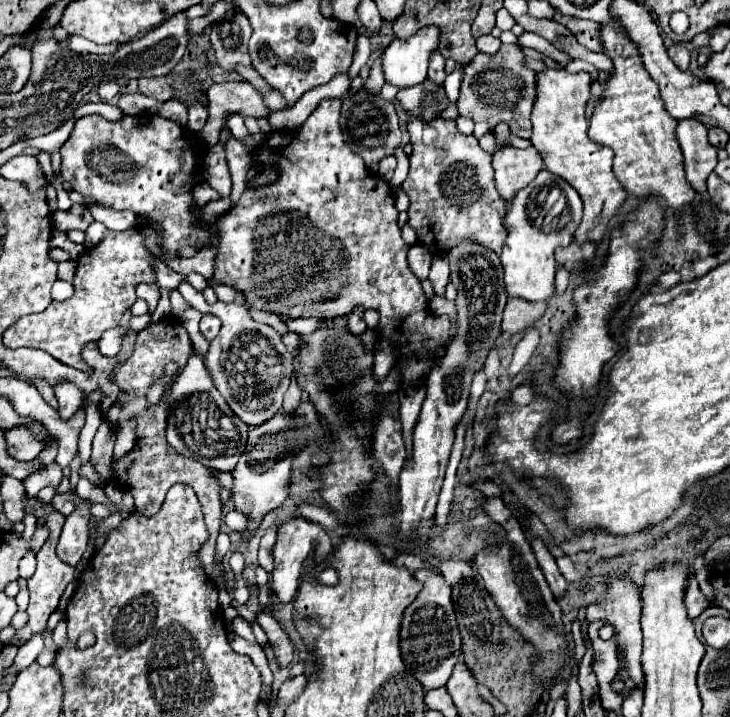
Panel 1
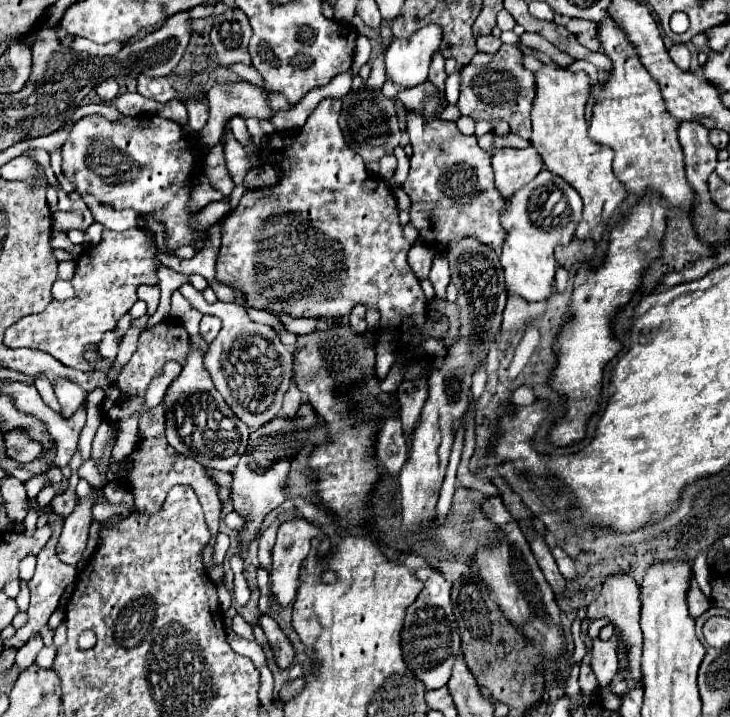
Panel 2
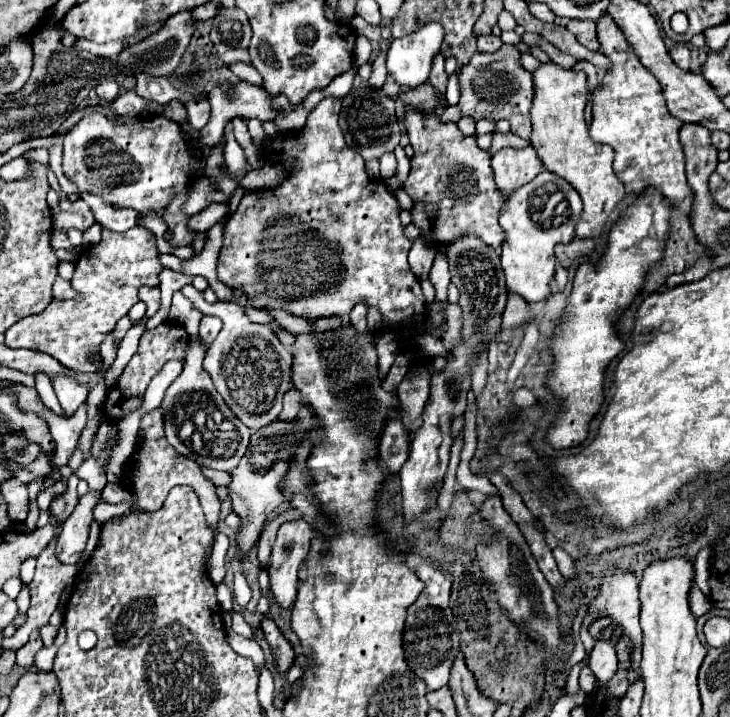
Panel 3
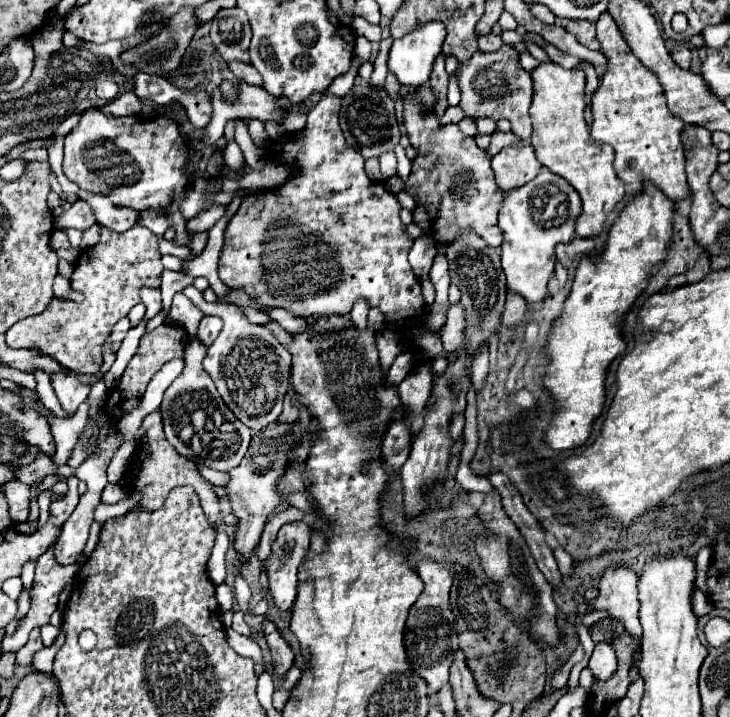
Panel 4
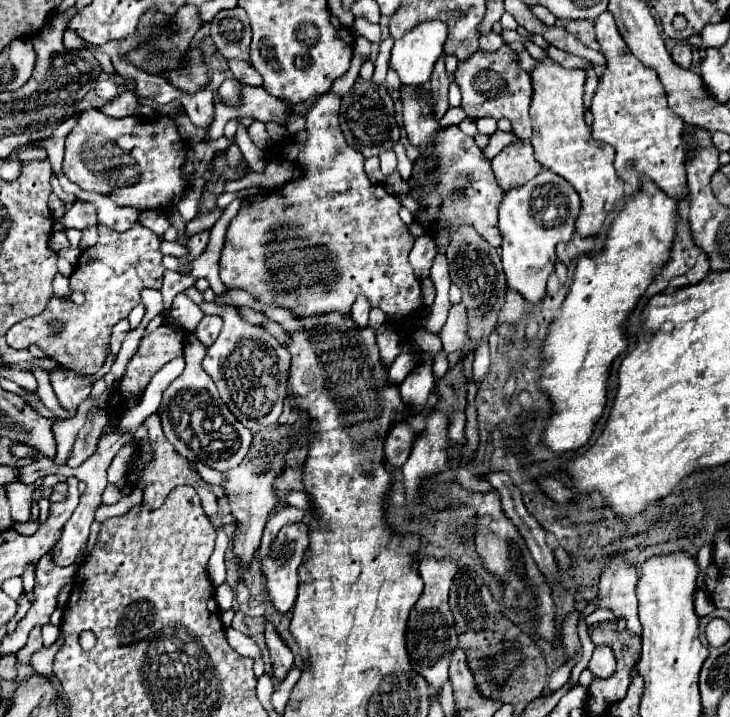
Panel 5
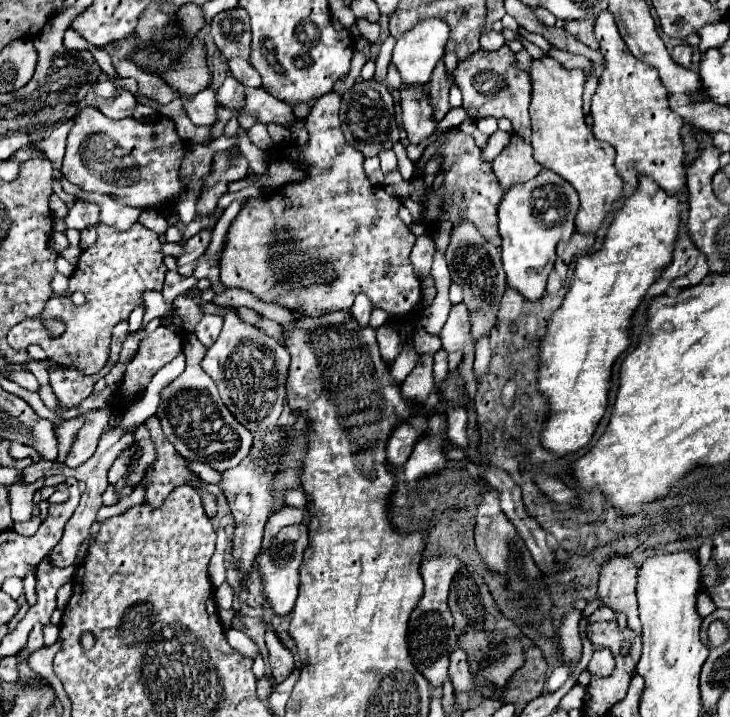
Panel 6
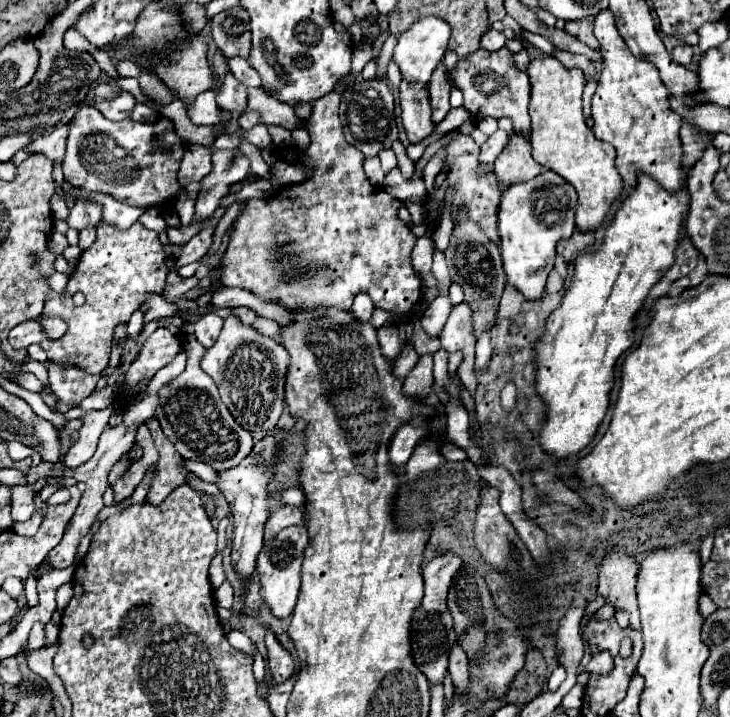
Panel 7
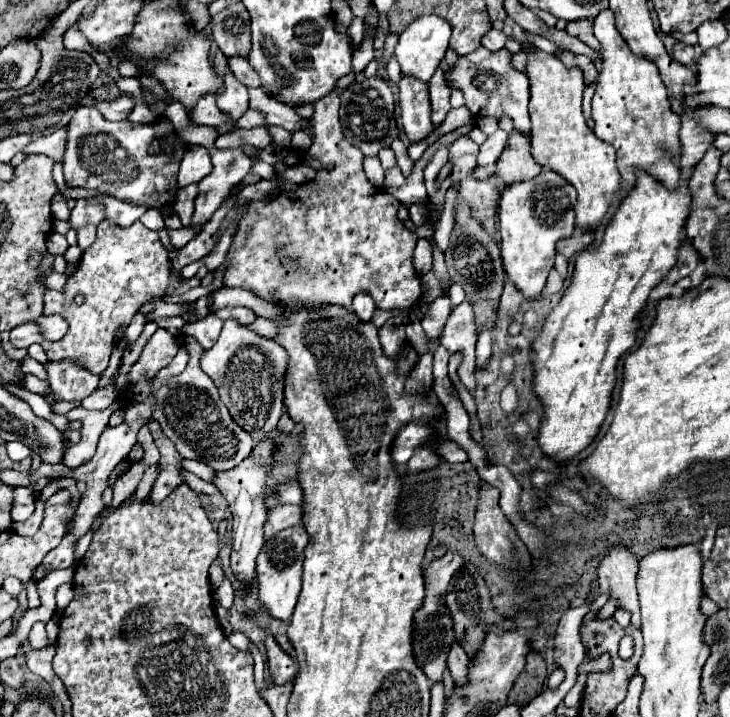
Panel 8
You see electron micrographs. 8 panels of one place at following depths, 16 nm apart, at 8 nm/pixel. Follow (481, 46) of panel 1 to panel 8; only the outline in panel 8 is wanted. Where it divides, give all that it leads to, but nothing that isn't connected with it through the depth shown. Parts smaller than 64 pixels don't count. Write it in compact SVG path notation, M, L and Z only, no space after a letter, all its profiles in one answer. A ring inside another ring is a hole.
M490 30L484 38L482 38L482 46L484 48L488 48L488 50L500 50L500 48L504 48L504 42L506 42L506 36L504 36L504 32L500 32L500 30Z

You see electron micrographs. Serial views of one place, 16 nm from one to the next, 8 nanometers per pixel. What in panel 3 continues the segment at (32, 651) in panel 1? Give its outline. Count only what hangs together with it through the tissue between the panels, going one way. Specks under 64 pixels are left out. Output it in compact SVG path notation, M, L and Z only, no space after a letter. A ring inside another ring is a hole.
M34 632L30 636L30 640L16 652L16 666L22 666L22 668L28 668L32 666L34 662L34 656L42 650L42 638L40 638L40 632Z

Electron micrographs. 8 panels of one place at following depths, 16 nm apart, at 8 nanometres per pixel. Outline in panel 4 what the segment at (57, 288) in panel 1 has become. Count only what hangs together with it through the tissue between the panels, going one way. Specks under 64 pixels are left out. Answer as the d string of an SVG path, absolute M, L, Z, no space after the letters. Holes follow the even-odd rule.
M58 276L56 280L54 280L54 296L56 298L70 299L75 302L82 302L84 296L82 293L72 290L72 286L70 286L69 280L64 280L62 276Z

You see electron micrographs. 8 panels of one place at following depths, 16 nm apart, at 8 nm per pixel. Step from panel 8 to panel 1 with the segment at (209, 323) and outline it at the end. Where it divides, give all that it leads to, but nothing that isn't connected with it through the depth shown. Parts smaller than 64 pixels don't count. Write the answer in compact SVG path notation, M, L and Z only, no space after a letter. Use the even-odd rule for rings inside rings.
M204 314L200 320L200 332L206 336L206 340L213 340L220 331L221 321L212 314Z

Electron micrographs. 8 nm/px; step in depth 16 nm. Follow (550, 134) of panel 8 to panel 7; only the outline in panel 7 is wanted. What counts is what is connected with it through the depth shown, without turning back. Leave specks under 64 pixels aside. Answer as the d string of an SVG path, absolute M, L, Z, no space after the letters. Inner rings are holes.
M550 54L530 58L528 76L532 84L530 118L532 118L532 156L544 168L560 174L578 192L576 228L580 232L596 232L610 210L610 204L622 192L622 180L614 166L614 148L608 142L594 138L592 130L584 122L582 114L582 90L584 72L578 68L562 68Z

